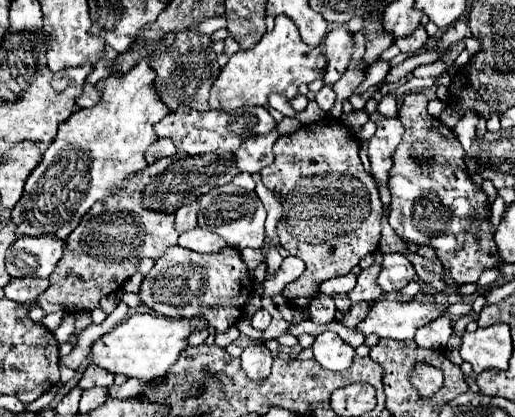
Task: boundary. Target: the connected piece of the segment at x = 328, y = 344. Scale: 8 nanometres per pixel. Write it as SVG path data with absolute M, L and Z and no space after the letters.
M325 331L313 343L313 357L317 359L317 363L323 369L339 373L339 371L345 371L351 367L355 349L349 347L339 335Z

